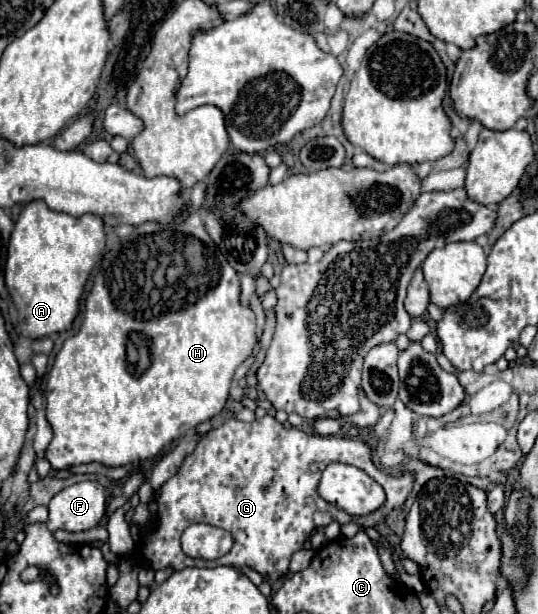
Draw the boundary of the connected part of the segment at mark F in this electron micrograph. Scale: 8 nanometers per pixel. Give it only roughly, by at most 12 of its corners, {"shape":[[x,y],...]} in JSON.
{"shape":[[81,481],[49,503],[51,531],[87,531],[105,515],[99,481]]}

